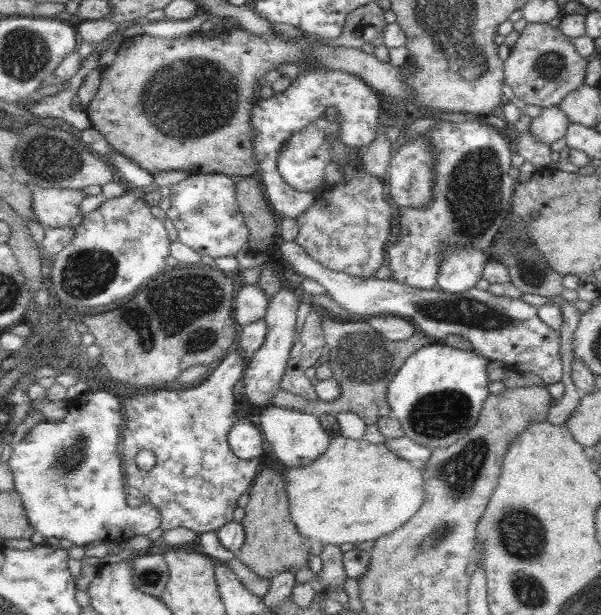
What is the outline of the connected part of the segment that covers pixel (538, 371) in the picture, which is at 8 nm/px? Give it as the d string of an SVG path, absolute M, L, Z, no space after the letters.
M281 241L277 251L275 252L278 258L285 267L295 270L304 278L315 279L319 281L331 298L346 311L357 315L393 315L400 316L413 322L418 331L427 334L435 339L436 342L441 342L447 339L450 335L459 335L467 339L474 346L474 351L479 356L487 357L487 360L499 361L506 368L511 369L516 373L529 371L533 375L537 375L545 386L551 383L557 383L562 376L561 355L558 354L558 333L547 327L537 317L536 308L523 302L520 299L497 296L481 291L481 289L472 288L467 292L448 293L440 289L420 289L405 285L394 281L393 279L383 281L383 279L369 279L365 277L351 277L351 274L338 272L328 269L321 263L317 262L303 246L296 242Z

